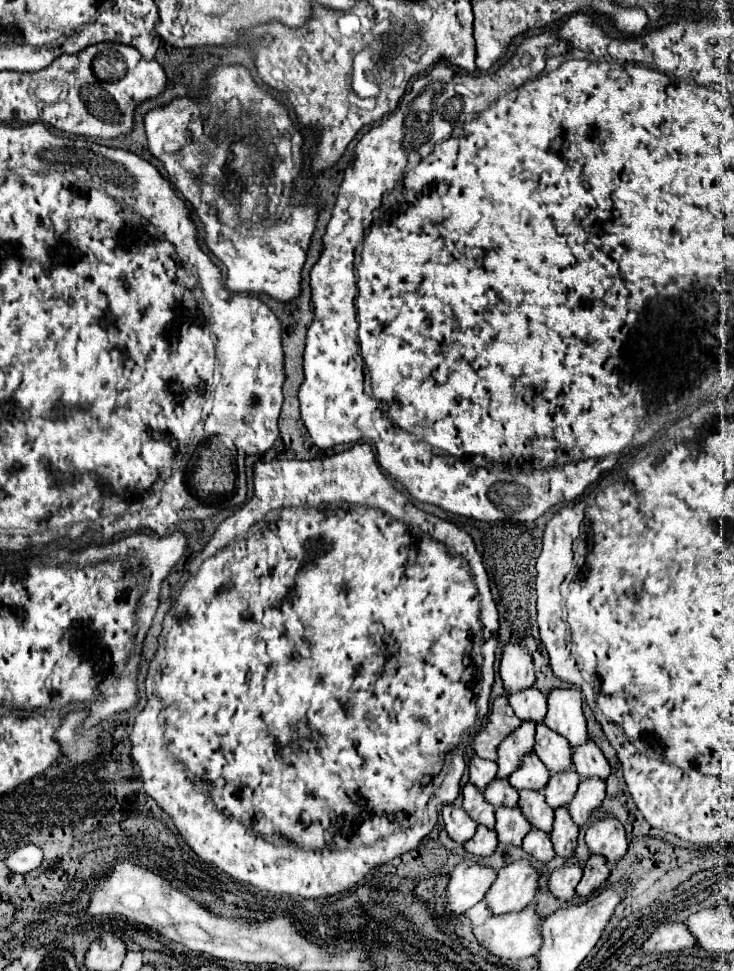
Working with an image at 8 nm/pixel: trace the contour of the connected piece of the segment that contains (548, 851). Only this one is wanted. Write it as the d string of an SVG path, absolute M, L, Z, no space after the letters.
M532 828L528 832L528 836L524 838L524 844L522 844L522 850L530 856L534 856L538 862L550 862L556 854L554 854L554 848L552 848L552 842L550 842L550 836L544 836L544 832L536 832L536 828Z

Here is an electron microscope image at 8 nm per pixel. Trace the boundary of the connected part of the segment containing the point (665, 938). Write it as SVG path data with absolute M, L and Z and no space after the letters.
M680 922L662 924L642 946L644 954L672 954L680 950L690 950L694 946L692 936L688 936L688 928Z

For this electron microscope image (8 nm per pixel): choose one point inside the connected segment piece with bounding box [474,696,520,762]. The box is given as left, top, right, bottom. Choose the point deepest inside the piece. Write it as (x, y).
(502, 721)

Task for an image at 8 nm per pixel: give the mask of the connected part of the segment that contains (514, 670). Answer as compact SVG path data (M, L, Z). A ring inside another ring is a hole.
M522 642L508 644L500 662L500 678L504 682L504 692L520 692L534 686L532 658Z

